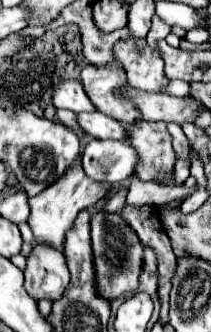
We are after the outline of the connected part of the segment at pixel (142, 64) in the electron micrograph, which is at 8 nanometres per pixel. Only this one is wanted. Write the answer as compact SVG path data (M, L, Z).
M146 39L118 41L112 53L114 61L120 63L128 75L130 85L136 85L136 89L158 93L166 85L168 79L164 77L164 61L148 49Z

